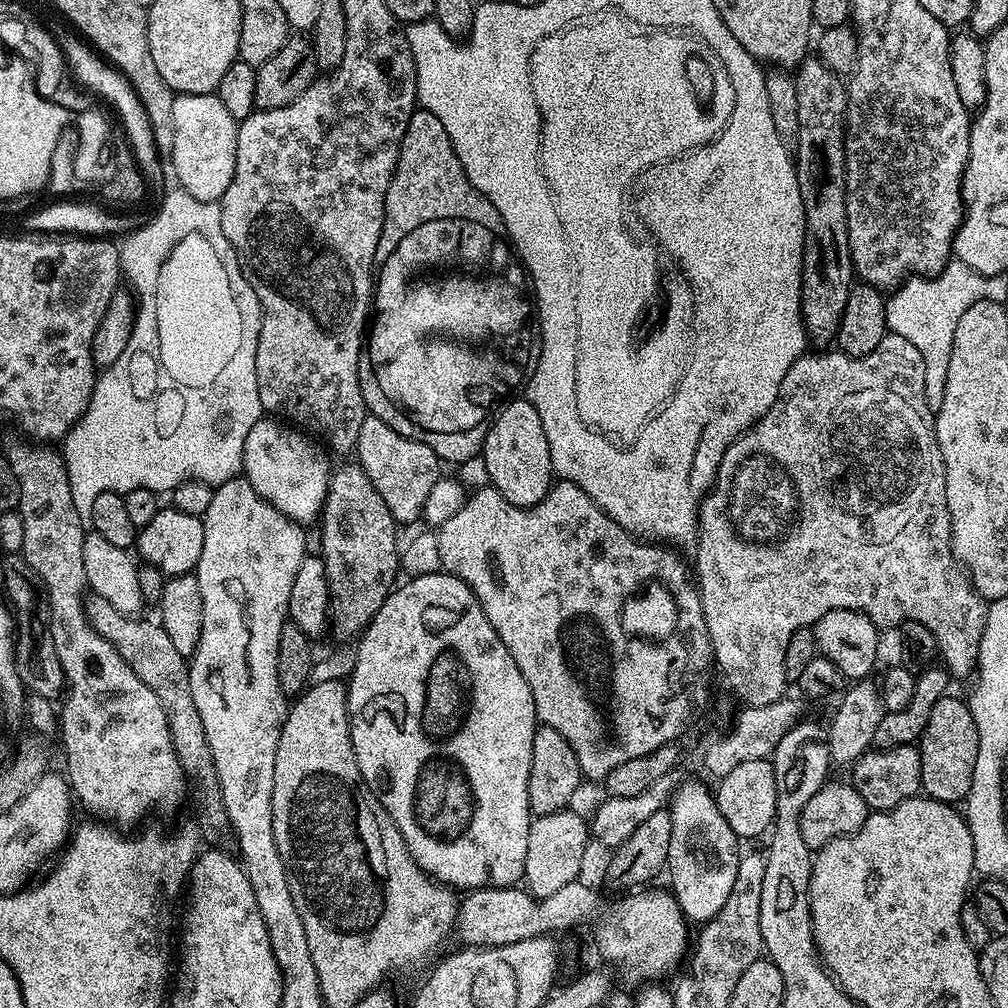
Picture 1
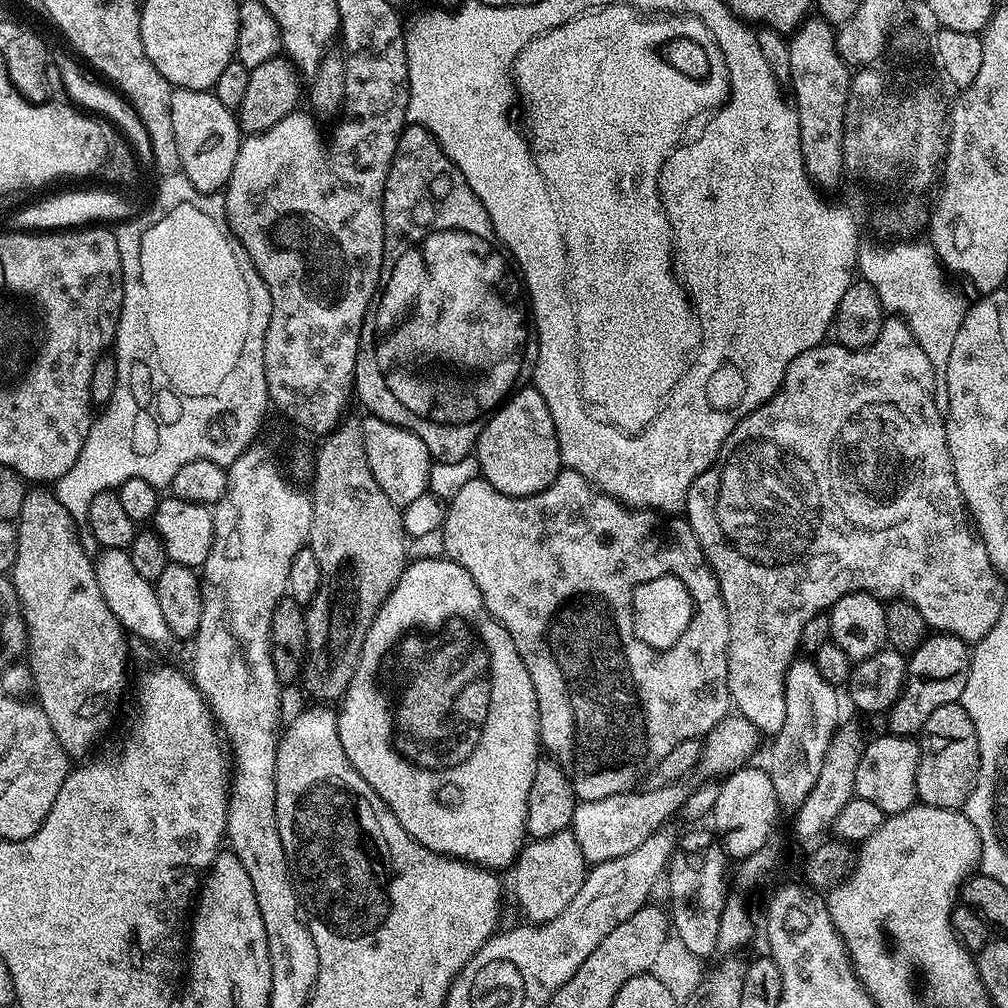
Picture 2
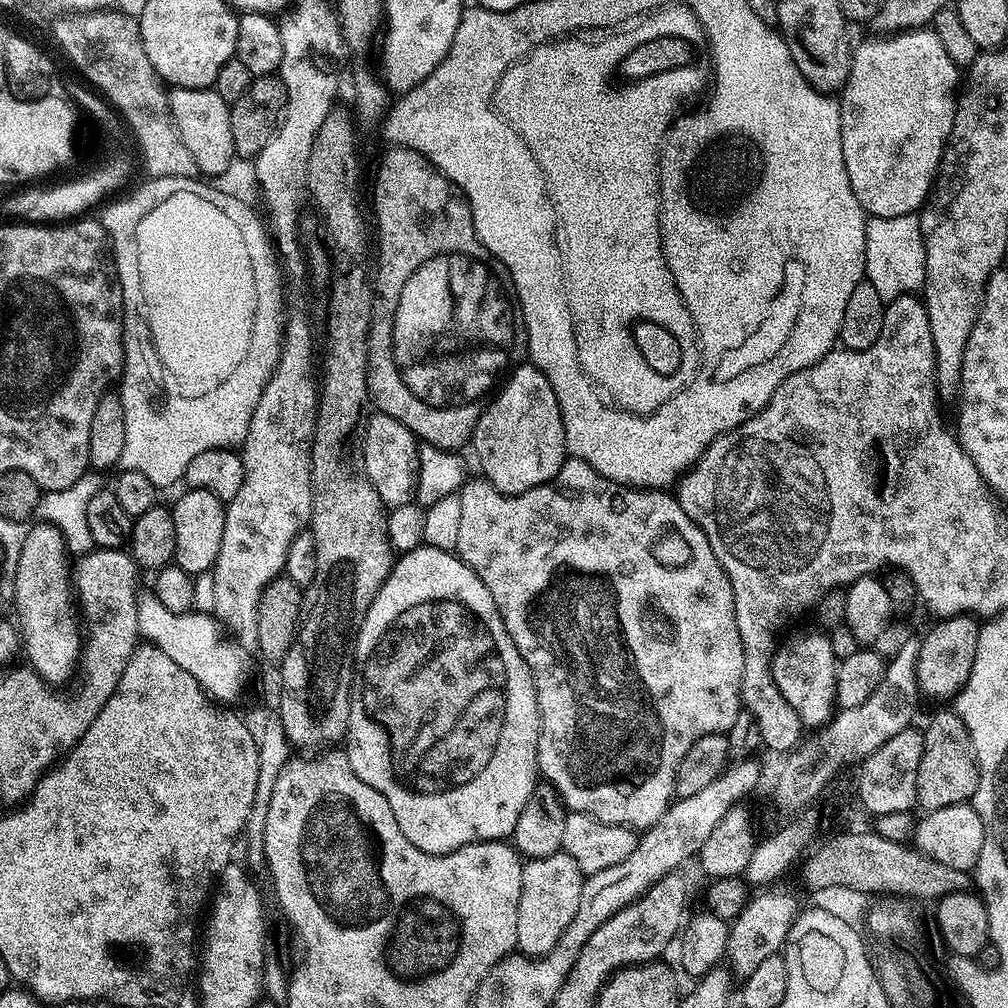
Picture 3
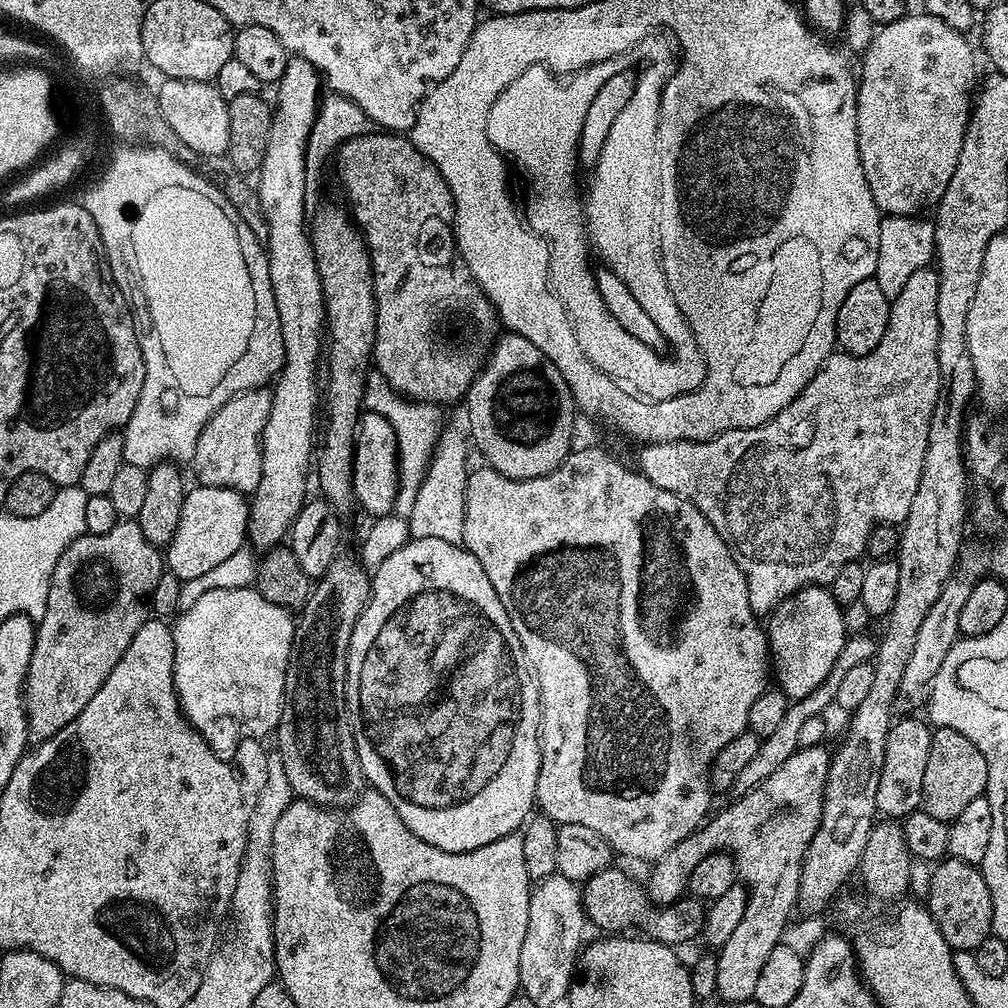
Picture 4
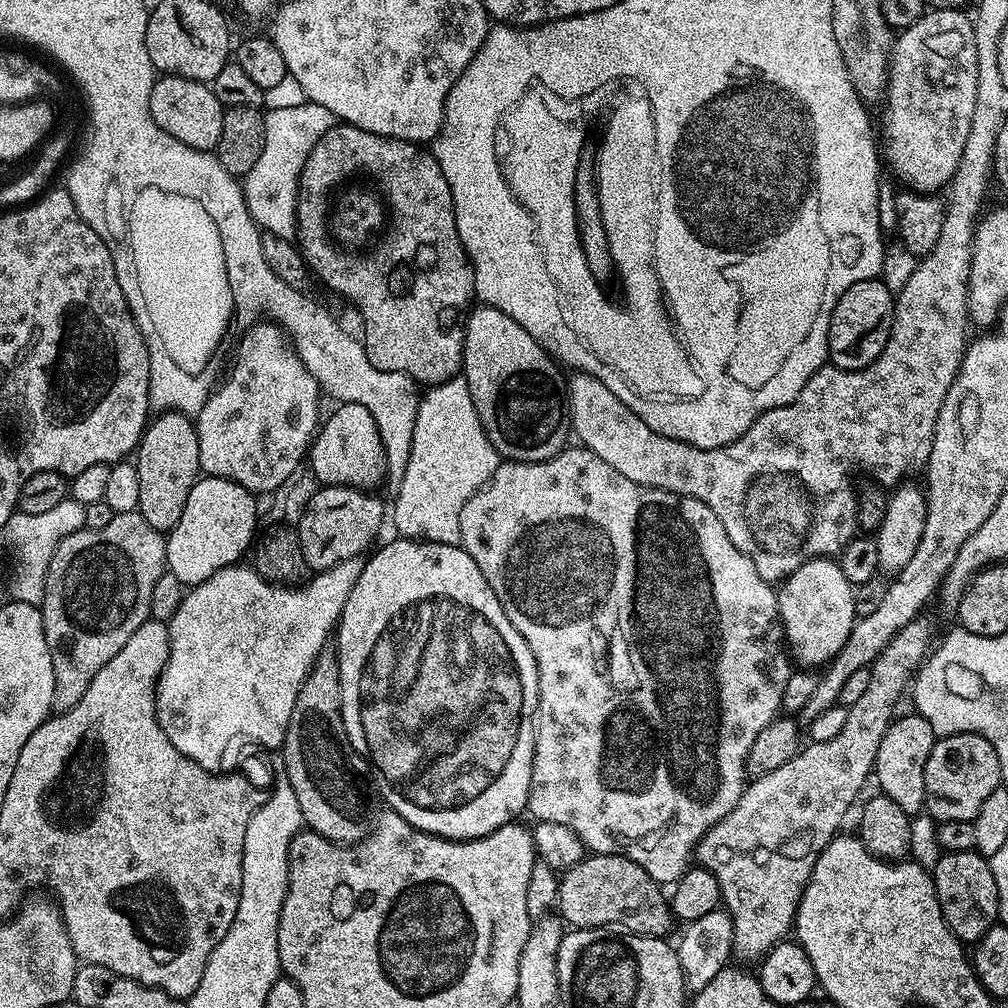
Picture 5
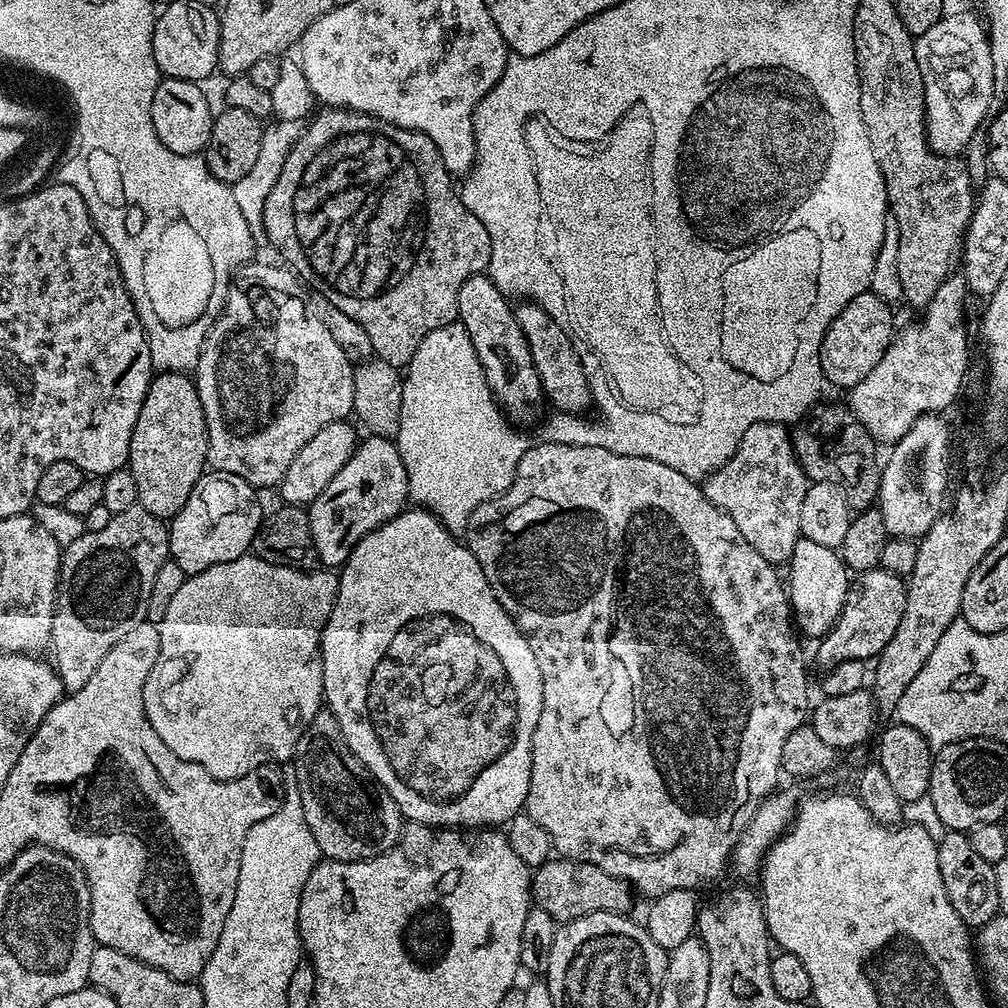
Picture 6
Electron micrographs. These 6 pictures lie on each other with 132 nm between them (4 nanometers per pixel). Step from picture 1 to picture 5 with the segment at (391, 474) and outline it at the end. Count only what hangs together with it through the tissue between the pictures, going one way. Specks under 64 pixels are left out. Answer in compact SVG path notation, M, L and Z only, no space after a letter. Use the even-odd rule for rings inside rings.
M341 403L336 406L332 412L332 417L327 420L328 417L319 425L310 445L310 451L306 456L307 463L312 463L311 475L324 486L344 484L348 488L375 489L375 484L378 483L379 485L385 479L387 460L382 438L379 436L379 428L375 425L373 415L364 406Z

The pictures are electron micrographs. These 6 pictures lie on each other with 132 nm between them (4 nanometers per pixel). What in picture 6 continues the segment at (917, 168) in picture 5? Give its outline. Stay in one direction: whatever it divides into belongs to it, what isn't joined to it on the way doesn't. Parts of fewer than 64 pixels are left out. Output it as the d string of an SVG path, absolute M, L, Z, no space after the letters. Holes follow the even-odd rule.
M949 11L938 23L930 26L926 34L914 40L918 70L924 83L924 125L928 145L940 156L959 157L967 149L974 134L981 131L982 125L989 119L988 107L992 104L992 95L998 92L994 86L994 62L990 62L988 33L981 17L977 16L972 12Z

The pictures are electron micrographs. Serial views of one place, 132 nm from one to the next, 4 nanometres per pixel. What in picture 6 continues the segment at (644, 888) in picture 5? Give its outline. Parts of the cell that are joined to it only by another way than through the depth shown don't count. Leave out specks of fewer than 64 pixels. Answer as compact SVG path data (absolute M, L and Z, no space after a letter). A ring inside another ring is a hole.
M550 858L531 873L531 899L535 907L546 910L557 922L577 920L595 912L631 913L633 889L627 880L606 874L598 866L583 860Z

